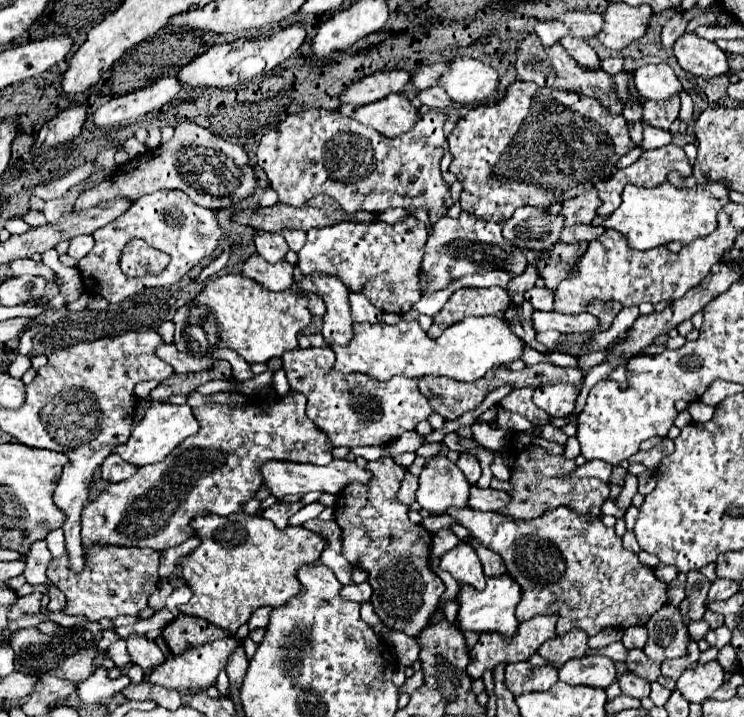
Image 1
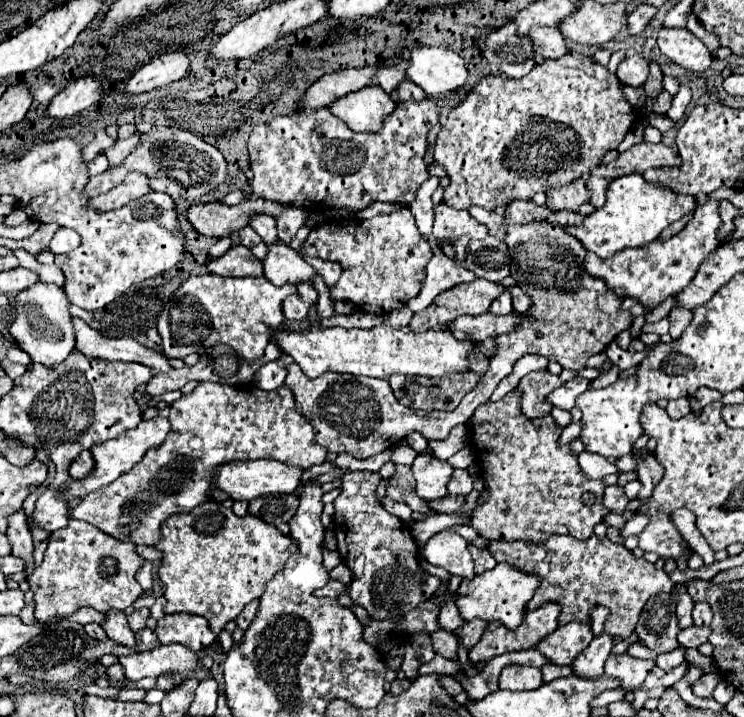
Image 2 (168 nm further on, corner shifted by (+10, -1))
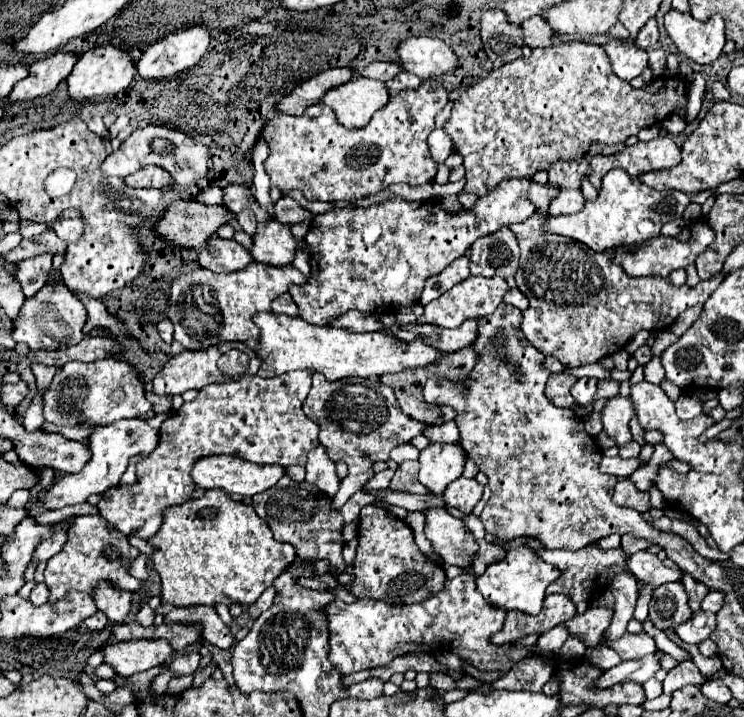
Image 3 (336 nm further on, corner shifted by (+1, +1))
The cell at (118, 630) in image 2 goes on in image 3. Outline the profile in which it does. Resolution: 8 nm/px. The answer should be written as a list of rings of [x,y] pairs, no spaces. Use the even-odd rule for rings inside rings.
[[[101,586],[101,590],[93,594],[93,600],[111,624],[125,622],[131,608],[131,594],[125,594],[123,590],[113,590],[113,586]]]

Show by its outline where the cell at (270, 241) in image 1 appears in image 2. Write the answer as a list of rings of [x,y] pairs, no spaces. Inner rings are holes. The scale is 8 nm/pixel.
[[[244,226],[242,230],[238,230],[238,234],[240,234],[240,240],[242,240],[242,244],[244,244],[246,248],[252,248],[252,246],[256,246],[256,244],[262,242],[260,236],[258,236],[250,226]]]

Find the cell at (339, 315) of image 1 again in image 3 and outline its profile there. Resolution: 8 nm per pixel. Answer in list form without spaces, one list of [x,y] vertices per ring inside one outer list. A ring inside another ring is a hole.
[[[273,220],[265,226],[257,226],[257,234],[253,236],[253,258],[255,262],[263,262],[269,266],[291,266],[295,260],[297,240],[291,234],[291,228]]]

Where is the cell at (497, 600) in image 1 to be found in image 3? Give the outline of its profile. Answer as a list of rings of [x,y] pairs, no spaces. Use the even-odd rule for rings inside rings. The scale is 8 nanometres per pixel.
[[[527,546],[509,550],[507,556],[501,562],[489,564],[483,576],[477,576],[477,590],[483,594],[483,598],[497,608],[503,610],[519,610],[531,616],[537,616],[543,606],[545,588],[559,576],[559,570],[547,562],[543,562],[535,552]]]

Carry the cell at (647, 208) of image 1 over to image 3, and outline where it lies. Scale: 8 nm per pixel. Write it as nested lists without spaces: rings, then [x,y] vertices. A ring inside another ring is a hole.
[[[615,168],[603,178],[603,188],[595,202],[587,202],[581,214],[573,216],[547,216],[545,230],[561,234],[587,244],[589,248],[603,252],[607,248],[619,248],[627,244],[639,244],[645,238],[653,238],[661,232],[663,224],[673,218],[681,218],[689,206],[691,196],[679,190],[653,190],[645,186],[637,176],[629,176],[623,168]]]

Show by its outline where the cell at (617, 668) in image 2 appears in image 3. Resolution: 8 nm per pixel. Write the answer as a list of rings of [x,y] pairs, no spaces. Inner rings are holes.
[[[645,632],[641,634],[623,634],[617,642],[609,642],[609,646],[621,656],[621,660],[639,660],[653,650],[657,650],[653,638]]]

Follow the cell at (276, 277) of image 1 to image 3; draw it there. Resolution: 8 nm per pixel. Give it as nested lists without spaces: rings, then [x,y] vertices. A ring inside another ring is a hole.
[[[211,238],[211,242],[201,250],[199,264],[211,272],[235,272],[253,264],[253,256],[235,240]]]

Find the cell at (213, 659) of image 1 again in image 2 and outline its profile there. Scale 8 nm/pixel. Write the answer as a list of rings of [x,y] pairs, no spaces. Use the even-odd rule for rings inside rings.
[[[182,644],[158,646],[148,652],[134,652],[130,656],[118,656],[118,662],[124,670],[126,680],[140,678],[158,678],[160,674],[182,674],[190,676],[190,670],[196,666],[196,652]]]

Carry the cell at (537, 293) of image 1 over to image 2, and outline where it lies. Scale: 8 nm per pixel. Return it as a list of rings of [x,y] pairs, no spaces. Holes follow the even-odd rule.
[[[512,286],[512,288],[508,288],[508,292],[512,294],[512,304],[514,304],[514,310],[518,310],[518,312],[526,312],[528,308],[530,308],[530,298],[520,290],[520,288],[516,288],[516,286]]]

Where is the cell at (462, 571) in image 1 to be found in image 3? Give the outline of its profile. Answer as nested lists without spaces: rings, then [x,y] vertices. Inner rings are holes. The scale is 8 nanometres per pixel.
[[[445,508],[427,510],[425,518],[425,534],[427,540],[433,544],[435,554],[441,556],[447,564],[471,568],[479,546],[465,524],[459,518],[451,516]]]

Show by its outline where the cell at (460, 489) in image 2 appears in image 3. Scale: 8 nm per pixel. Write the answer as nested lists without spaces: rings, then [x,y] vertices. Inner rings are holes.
[[[457,478],[453,484],[447,486],[445,490],[445,502],[447,506],[453,506],[461,510],[463,514],[469,514],[473,506],[481,500],[483,496],[483,486],[475,478]]]

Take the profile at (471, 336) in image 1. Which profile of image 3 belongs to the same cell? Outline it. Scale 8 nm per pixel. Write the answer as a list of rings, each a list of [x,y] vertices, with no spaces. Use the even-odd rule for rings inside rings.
[[[263,312],[253,318],[261,328],[259,356],[263,364],[259,368],[261,378],[273,378],[291,370],[321,372],[327,380],[339,380],[347,376],[383,376],[389,372],[401,372],[407,368],[425,368],[435,364],[443,354],[441,350],[425,344],[421,338],[413,342],[401,342],[387,332],[351,332],[345,328],[313,326],[303,318],[291,318],[285,314]]]

